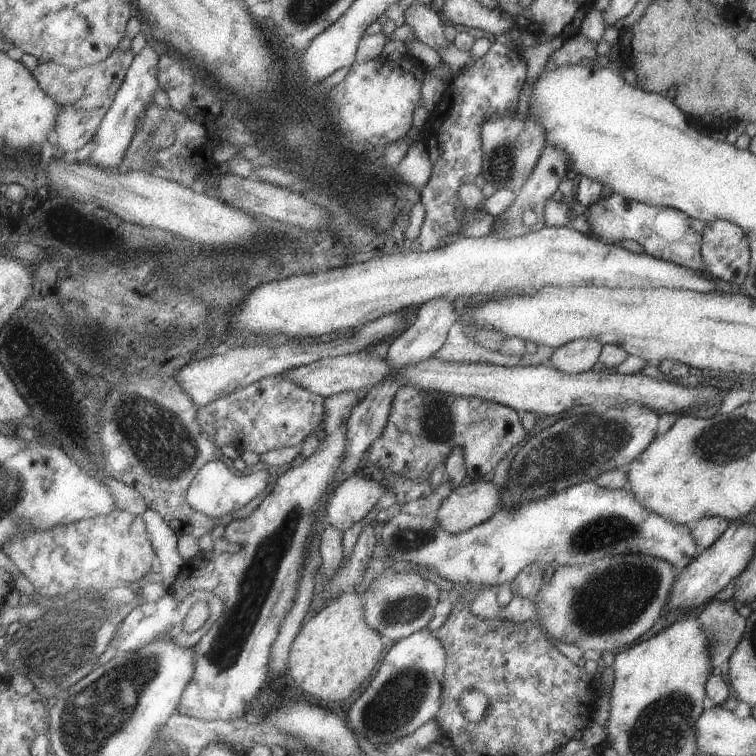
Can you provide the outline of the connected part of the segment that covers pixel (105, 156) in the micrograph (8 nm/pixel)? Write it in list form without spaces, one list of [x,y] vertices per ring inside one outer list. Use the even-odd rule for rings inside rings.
[[[149,46],[136,56],[134,64],[127,74],[127,79],[117,94],[114,106],[110,112],[107,112],[106,118],[101,124],[97,146],[89,159],[91,163],[96,163],[104,168],[118,169],[124,162],[128,149],[139,133],[141,116],[146,114],[150,104],[154,102],[154,94],[162,88],[159,77],[161,56]]]

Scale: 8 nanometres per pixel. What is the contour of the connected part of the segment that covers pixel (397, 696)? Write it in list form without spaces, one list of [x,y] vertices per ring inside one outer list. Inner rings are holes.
[[[428,628],[396,641],[388,649],[371,685],[349,707],[350,724],[374,744],[389,745],[412,735],[424,723],[434,722],[442,706],[446,665],[445,646]]]

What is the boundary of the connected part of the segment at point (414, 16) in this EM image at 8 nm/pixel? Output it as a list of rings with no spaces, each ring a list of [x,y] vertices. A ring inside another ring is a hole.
[[[413,2],[405,9],[405,24],[414,31],[415,38],[428,44],[435,51],[449,47],[444,37],[445,25],[441,17],[429,6]]]

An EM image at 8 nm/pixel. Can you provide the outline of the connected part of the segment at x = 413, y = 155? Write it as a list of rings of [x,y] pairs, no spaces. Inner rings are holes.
[[[416,140],[411,143],[406,156],[399,162],[396,175],[400,176],[403,183],[421,190],[430,180],[432,169],[433,162],[425,142]]]

